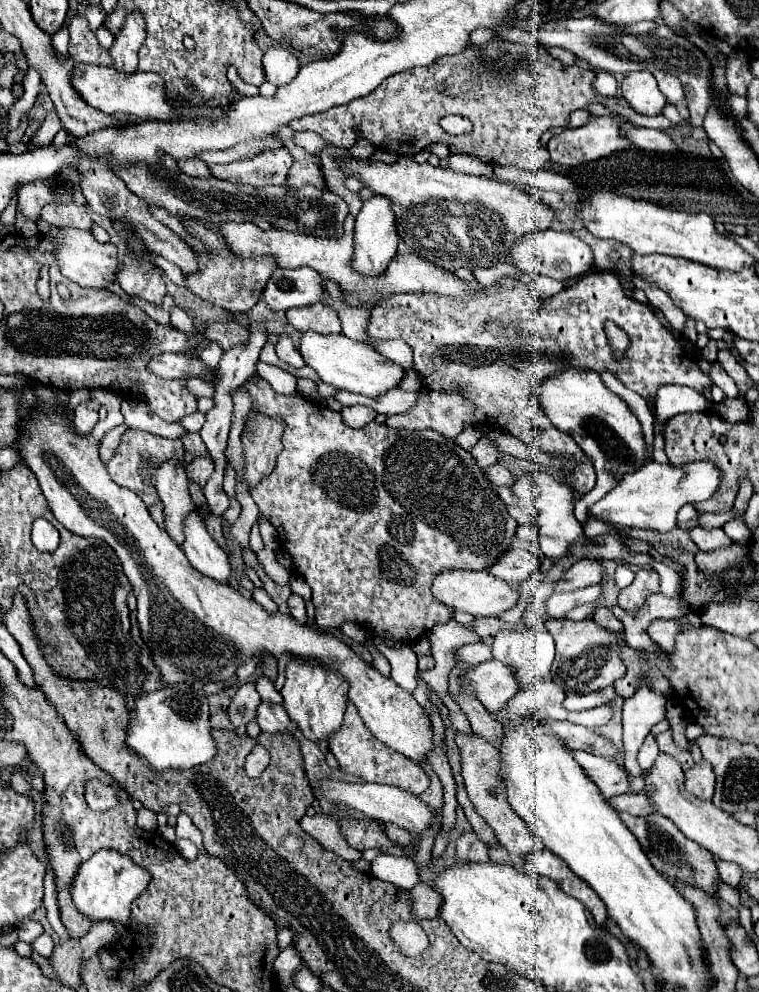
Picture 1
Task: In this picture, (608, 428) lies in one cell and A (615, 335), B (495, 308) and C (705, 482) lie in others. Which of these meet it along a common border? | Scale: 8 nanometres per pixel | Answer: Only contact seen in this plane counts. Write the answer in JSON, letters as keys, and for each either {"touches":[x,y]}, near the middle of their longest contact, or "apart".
{"A":"apart","B":{"touches":[563,429]},"C":{"touches":[614,486]}}

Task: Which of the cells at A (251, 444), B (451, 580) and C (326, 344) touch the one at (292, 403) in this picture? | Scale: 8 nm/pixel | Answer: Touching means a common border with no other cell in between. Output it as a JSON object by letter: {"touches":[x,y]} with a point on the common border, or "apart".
{"A":{"touches":[281,443]},"B":{"touches":[443,572]},"C":"apart"}

